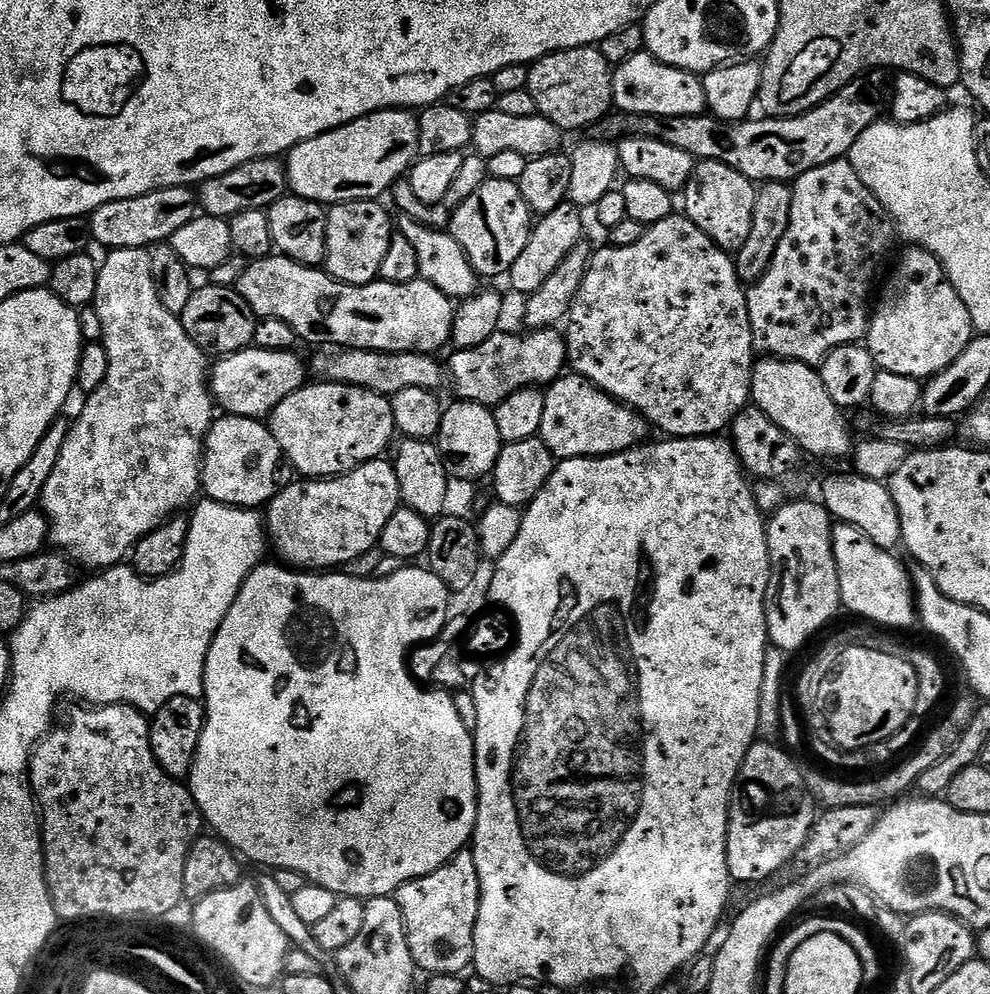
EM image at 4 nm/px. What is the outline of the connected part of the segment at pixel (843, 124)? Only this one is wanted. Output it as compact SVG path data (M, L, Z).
M880 70L856 76L845 88L800 116L729 122L717 120L711 114L686 114L682 118L609 114L587 129L586 136L603 144L619 142L627 136L645 136L666 142L666 146L675 146L677 150L686 150L693 161L722 162L753 182L795 182L806 170L818 170L826 162L845 159L854 142L878 123L880 111L883 108L885 111L890 96L890 80L884 76L887 75Z

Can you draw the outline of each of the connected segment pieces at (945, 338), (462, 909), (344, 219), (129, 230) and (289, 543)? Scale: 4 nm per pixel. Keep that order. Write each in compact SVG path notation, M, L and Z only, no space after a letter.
M908 246L903 249L905 252L901 254L900 261L896 264L896 269L892 272L892 277L888 280L888 285L884 288L884 293L880 296L880 301L875 301L874 307L870 312L868 322L868 334L866 337L866 346L870 350L870 354L874 358L877 369L890 374L902 374L903 376L915 376L917 378L931 378L937 376L942 370L946 370L946 366L950 366L958 358L958 354L962 354L962 350L966 350L966 346L974 339L974 329L970 322L970 310L966 310L966 306L962 302L962 298L958 298L958 290L954 290L954 286L948 280L948 275L942 270L942 266L938 262L938 258L934 258L934 254L930 254L924 248Z
M471 851L459 852L449 864L443 864L422 878L406 882L394 894L394 899L402 910L410 954L421 973L455 976L469 971L480 905L478 866L474 866Z
M355 200L337 204L328 212L326 271L329 276L344 284L371 284L379 277L382 258L386 258L386 249L394 235L394 220L382 205L374 200Z
M191 187L187 188L163 188L157 192L151 192L150 194L142 194L138 198L130 198L129 200L115 200L114 202L106 202L98 210L94 210L90 213L90 236L93 241L96 240L104 247L104 250L111 250L113 248L151 248L153 244L162 244L171 241L174 234L178 234L178 230L182 230L182 226L186 226L186 222L193 220L198 214L198 196Z
M384 458L371 460L352 472L330 476L327 480L300 478L297 484L288 484L285 488L283 485L266 505L266 531L271 551L276 551L285 565L296 570L340 570L345 567L343 564L352 564L371 548L375 549L386 522L390 522L394 510L402 506L398 474L386 461Z

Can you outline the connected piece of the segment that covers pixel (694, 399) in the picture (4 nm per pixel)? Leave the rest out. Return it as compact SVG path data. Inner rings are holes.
M683 214L667 216L662 222L645 227L642 238L634 242L634 246L593 251L588 269L584 271L584 281L574 298L572 308L566 317L566 343L568 345L568 364L575 375L586 378L596 388L602 389L607 396L613 396L622 404L628 405L640 413L653 429L661 428L668 438L687 438L689 436L715 436L723 433L731 425L737 414L749 407L752 399L752 366L754 349L752 347L752 331L750 330L750 314L748 313L748 297L745 285L740 283L733 257L723 252L694 222L690 222Z

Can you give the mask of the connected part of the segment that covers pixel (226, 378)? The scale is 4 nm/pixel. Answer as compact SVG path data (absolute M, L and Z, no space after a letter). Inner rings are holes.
M253 346L244 348L242 351L235 352L229 356L219 357L210 368L210 387L213 401L219 407L221 404L224 407L223 411L230 416L251 416L253 418L271 416L272 411L278 406L278 402L282 402L282 398L290 398L290 394L294 394L297 390L304 387L309 379L310 372L306 367L306 362L304 366L303 358L295 356L296 354L292 350L279 352L278 350L262 350Z

